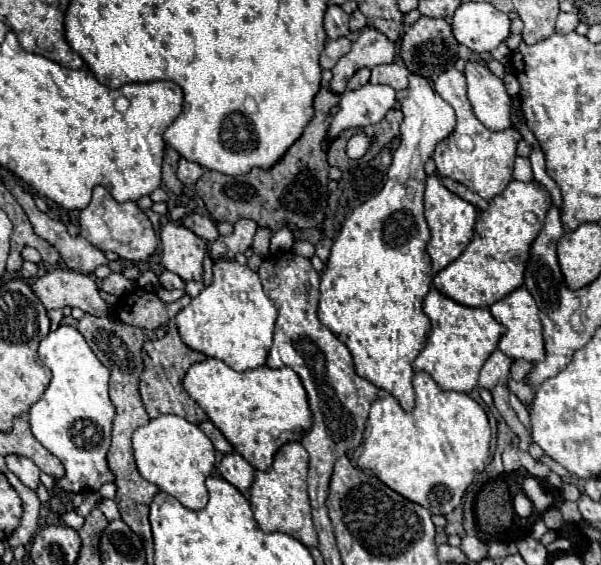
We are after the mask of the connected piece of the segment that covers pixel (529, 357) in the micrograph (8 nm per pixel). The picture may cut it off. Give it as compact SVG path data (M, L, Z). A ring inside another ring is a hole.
M520 287L514 293L510 293L508 297L504 297L502 301L494 303L490 307L490 311L492 311L494 319L506 327L506 333L502 335L502 339L498 343L498 349L502 353L506 353L506 357L510 357L512 361L522 359L522 361L530 361L530 363L540 363L544 359L544 339L542 339L542 325L538 319L538 307L526 287Z

